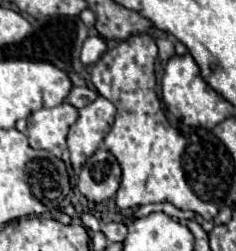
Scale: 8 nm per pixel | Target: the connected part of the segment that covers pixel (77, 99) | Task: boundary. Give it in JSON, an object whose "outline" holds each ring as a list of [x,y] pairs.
{"outline":[[[73,88],[73,90],[69,92],[69,96],[67,96],[67,102],[69,102],[71,106],[75,106],[75,108],[83,108],[83,106],[87,106],[91,100],[95,100],[95,96],[97,96],[97,92],[91,90],[91,88]]]}

